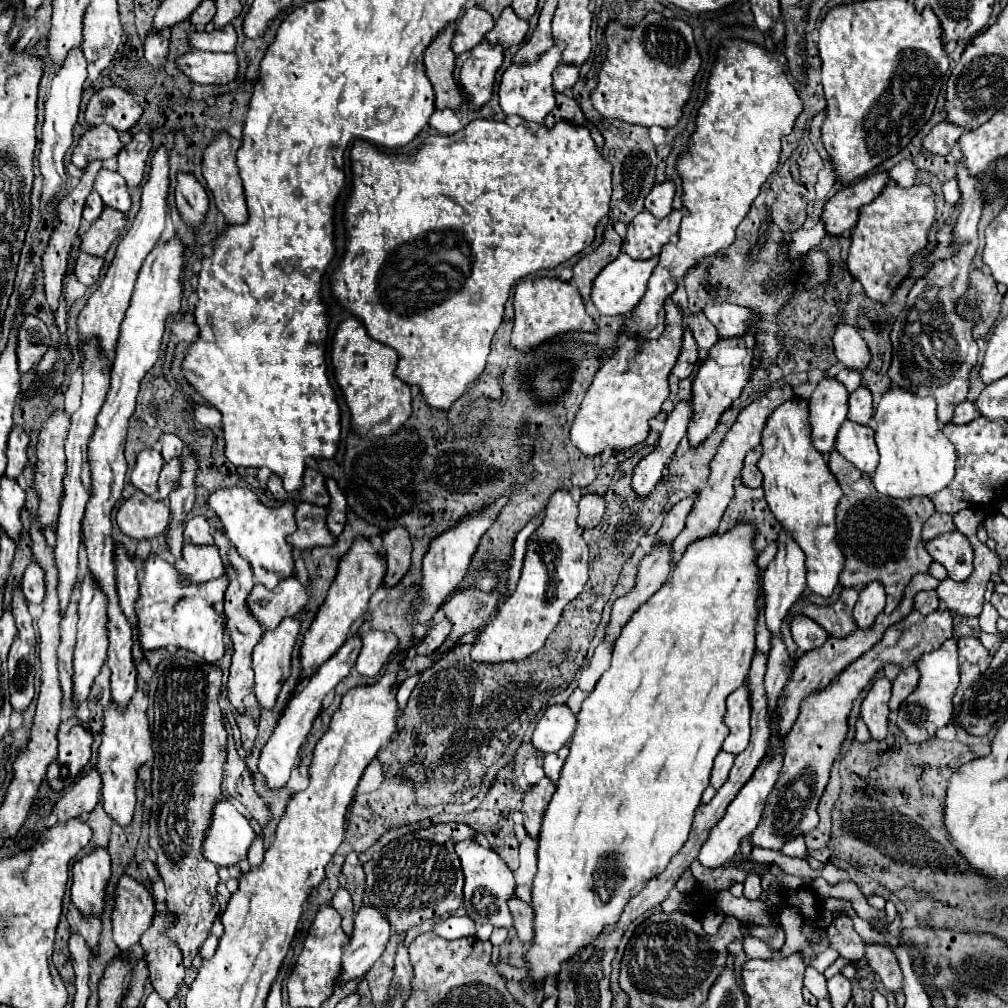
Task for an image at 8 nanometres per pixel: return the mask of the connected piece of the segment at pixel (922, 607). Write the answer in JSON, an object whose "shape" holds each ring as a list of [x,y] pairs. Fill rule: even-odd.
{"shape":[[[930,590],[930,592],[920,592],[920,594],[916,594],[916,598],[914,598],[914,610],[918,610],[920,614],[932,614],[932,612],[936,612],[940,608],[940,600],[938,600],[938,596],[936,596],[936,592],[934,590]]]}

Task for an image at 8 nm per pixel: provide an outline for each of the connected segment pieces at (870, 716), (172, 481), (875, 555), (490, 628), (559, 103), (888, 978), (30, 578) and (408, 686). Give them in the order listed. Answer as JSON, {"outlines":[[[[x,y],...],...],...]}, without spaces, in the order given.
{"outlines":[[[[884,676],[874,680],[870,686],[864,702],[862,702],[862,718],[870,728],[872,738],[882,740],[888,730],[888,700],[890,700],[890,686],[892,682]]],[[[170,460],[170,462],[164,464],[164,468],[160,472],[160,480],[158,480],[158,492],[160,492],[160,498],[162,500],[166,500],[168,494],[172,490],[176,490],[178,480],[180,480],[180,474],[182,474],[180,460]]],[[[836,450],[828,454],[828,466],[838,478],[842,498],[836,508],[836,542],[844,554],[844,568],[840,572],[842,586],[862,590],[868,582],[878,580],[886,590],[886,614],[900,604],[904,588],[918,572],[928,572],[934,562],[920,538],[922,524],[934,514],[930,498],[910,498],[910,502],[878,494],[868,474],[856,470]]],[[[556,490],[546,506],[544,522],[528,538],[518,586],[478,632],[472,644],[470,656],[476,662],[508,662],[534,654],[556,628],[564,606],[582,592],[588,580],[588,546],[582,540],[576,516],[578,504],[568,490]]],[[[556,94],[556,106],[554,106],[554,110],[546,116],[544,126],[546,126],[546,128],[552,128],[552,126],[554,126],[556,122],[560,122],[560,120],[586,126],[586,128],[590,130],[596,146],[598,146],[598,148],[604,146],[604,138],[602,138],[600,130],[598,130],[590,120],[584,118],[584,114],[582,114],[580,106],[576,104],[576,100],[574,100],[574,98],[568,98],[568,96],[564,96],[564,94]]],[[[866,944],[866,954],[864,954],[868,966],[880,976],[882,984],[888,988],[888,990],[902,990],[902,970],[898,966],[898,960],[896,956],[878,946],[878,944]]],[[[38,562],[28,564],[28,568],[26,568],[24,576],[22,576],[20,588],[22,588],[24,596],[26,596],[26,602],[42,604],[42,600],[44,600],[44,572],[38,566]]],[[[419,675],[409,677],[400,685],[396,695],[399,714],[403,713],[404,709],[406,708],[410,694],[418,683],[419,678]]]]}

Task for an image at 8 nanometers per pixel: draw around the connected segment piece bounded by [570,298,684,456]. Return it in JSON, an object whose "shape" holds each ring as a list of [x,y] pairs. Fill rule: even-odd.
{"shape":[[[668,298],[664,302],[664,332],[658,340],[640,342],[628,338],[618,346],[618,350],[608,358],[608,362],[594,374],[594,380],[574,416],[570,428],[570,440],[586,456],[598,456],[604,450],[628,450],[648,436],[648,422],[660,410],[668,398],[668,374],[674,368],[680,346],[682,346],[682,314],[680,308]]]}

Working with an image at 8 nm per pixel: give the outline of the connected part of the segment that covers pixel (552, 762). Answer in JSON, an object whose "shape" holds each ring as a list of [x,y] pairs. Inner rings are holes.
{"shape":[[[564,746],[562,750],[558,750],[558,752],[552,752],[552,754],[546,754],[544,756],[544,772],[546,772],[546,776],[550,778],[550,780],[558,780],[558,776],[560,776],[560,770],[562,770],[562,766],[564,766],[564,762],[566,762],[566,756],[568,756],[568,746]]]}

